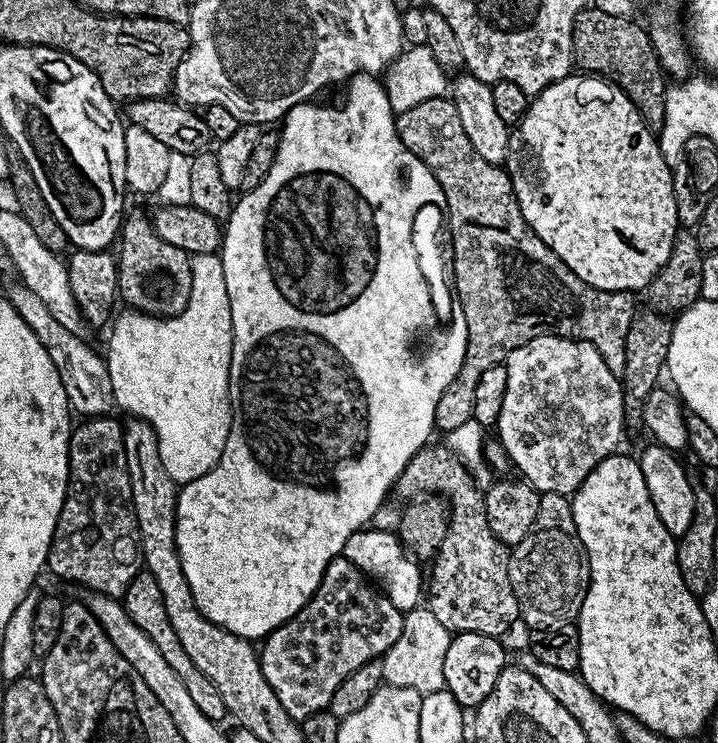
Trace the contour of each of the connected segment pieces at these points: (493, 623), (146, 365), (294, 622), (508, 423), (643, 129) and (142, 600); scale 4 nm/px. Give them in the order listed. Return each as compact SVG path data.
M429 443L418 449L414 458L402 470L394 485L395 495L400 495L401 501L407 502L421 494L435 494L448 502L448 529L446 542L438 550L436 559L431 561L432 577L426 580L426 607L446 626L448 631L477 632L497 638L503 637L503 632L520 620L520 600L512 593L512 583L508 573L509 549L490 530L490 522L486 518L484 492L476 489L473 473L465 468L459 456L443 443Z
M214 252L192 256L190 270L192 271L190 298L179 314L176 316L147 316L144 312L124 310L121 316L119 313L111 321L110 329L112 328L112 333L108 336L108 354L106 353L115 407L117 409L120 407L122 411L129 412L127 414L129 417L145 420L156 431L158 458L162 458L162 466L166 470L166 474L170 474L170 478L180 486L188 484L194 478L202 478L202 474L206 474L218 462L218 458L222 458L222 450L226 446L226 438L230 434L230 426L232 425L232 407L228 397L230 354L232 353L232 323L230 322L230 298L226 294L226 274L222 270L219 255Z
M334 559L326 566L315 594L298 610L298 614L278 625L263 641L264 649L261 647L258 652L262 674L274 694L278 694L282 710L286 710L290 718L303 722L310 714L327 709L330 698L334 698L334 690L338 690L338 686L342 686L344 679L354 674L358 666L383 657L390 646L398 642L403 625L404 613L397 610L388 596L373 587L364 573L348 560Z
M539 336L530 342L526 342L522 346L518 346L518 350L511 352L504 364L506 370L506 392L502 401L500 417L498 417L495 431L498 433L500 445L506 450L511 467L517 468L519 475L527 480L537 492L543 494L553 492L554 494L562 494L571 497L582 486L582 482L590 474L590 470L594 470L598 466L598 462L602 462L608 456L613 455L617 451L616 448L620 444L620 439L626 436L624 426L624 385L621 377L616 376L610 370L610 366L606 366L606 362L602 362L602 354L598 354L598 350L594 346L590 346L590 342L585 340L571 340L568 336Z
M591 74L567 76L542 90L538 95L531 97L526 114L520 119L519 124L511 129L508 137L508 159L506 171L512 179L512 189L516 195L518 206L522 210L522 218L562 258L562 262L582 282L586 282L591 288L606 290L607 292L630 292L635 293L636 288L647 289L649 282L662 270L662 266L670 258L670 250L674 246L674 238L681 227L678 218L678 210L674 202L674 190L672 189L672 169L665 162L660 149L659 139L654 135L653 129L646 126L646 122L638 114L638 110L630 102L630 98L616 84L611 84L603 76Z
M147 570L140 571L132 579L130 586L126 586L122 603L126 614L130 616L130 622L134 622L134 626L138 626L138 630L142 630L142 634L146 634L146 638L150 638L154 646L158 646L162 658L166 658L166 666L170 666L170 670L174 670L174 674L182 678L182 686L186 686L190 698L194 698L194 702L198 705L198 710L202 710L202 714L206 714L208 720L223 721L226 713L222 698L218 690L212 688L210 678L206 678L206 674L202 674L198 666L190 662L190 654L182 650L182 642L178 642L178 634L174 634L174 626L170 626L170 618L166 618L166 606L162 606L162 590L158 590L158 582L154 582L154 574L150 574Z

